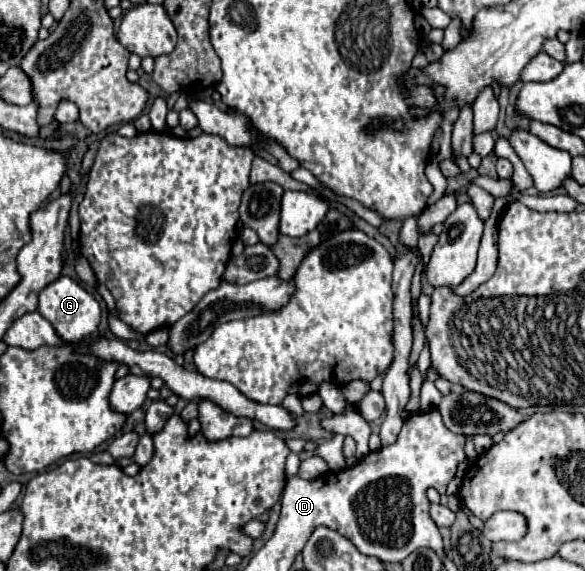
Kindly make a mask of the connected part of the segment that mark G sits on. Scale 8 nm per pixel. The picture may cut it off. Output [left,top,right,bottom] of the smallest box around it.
[37,277,101,343]

